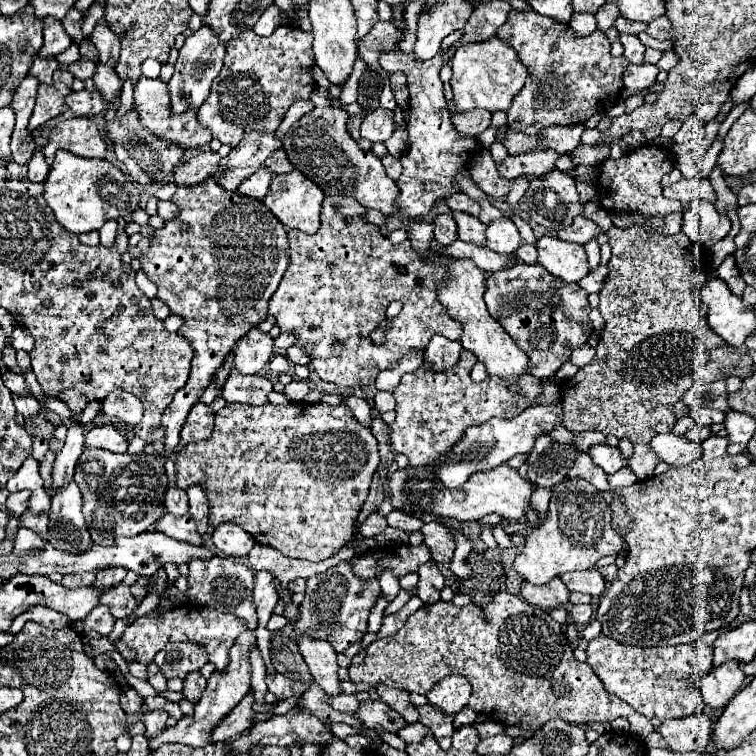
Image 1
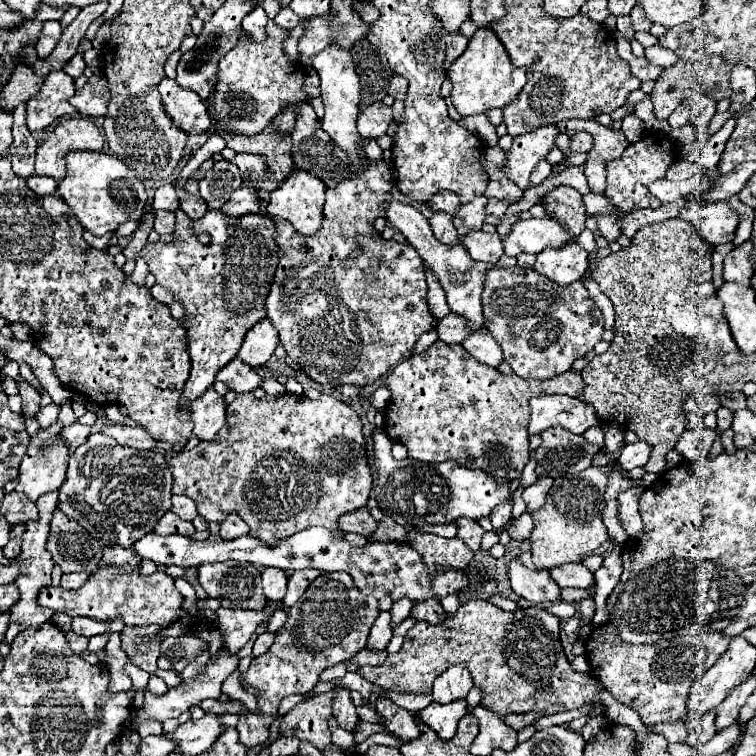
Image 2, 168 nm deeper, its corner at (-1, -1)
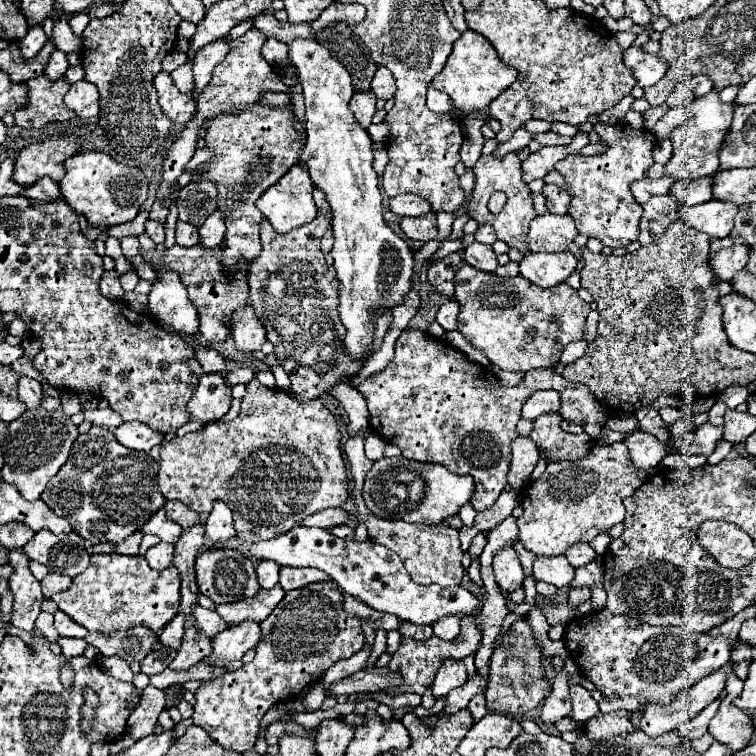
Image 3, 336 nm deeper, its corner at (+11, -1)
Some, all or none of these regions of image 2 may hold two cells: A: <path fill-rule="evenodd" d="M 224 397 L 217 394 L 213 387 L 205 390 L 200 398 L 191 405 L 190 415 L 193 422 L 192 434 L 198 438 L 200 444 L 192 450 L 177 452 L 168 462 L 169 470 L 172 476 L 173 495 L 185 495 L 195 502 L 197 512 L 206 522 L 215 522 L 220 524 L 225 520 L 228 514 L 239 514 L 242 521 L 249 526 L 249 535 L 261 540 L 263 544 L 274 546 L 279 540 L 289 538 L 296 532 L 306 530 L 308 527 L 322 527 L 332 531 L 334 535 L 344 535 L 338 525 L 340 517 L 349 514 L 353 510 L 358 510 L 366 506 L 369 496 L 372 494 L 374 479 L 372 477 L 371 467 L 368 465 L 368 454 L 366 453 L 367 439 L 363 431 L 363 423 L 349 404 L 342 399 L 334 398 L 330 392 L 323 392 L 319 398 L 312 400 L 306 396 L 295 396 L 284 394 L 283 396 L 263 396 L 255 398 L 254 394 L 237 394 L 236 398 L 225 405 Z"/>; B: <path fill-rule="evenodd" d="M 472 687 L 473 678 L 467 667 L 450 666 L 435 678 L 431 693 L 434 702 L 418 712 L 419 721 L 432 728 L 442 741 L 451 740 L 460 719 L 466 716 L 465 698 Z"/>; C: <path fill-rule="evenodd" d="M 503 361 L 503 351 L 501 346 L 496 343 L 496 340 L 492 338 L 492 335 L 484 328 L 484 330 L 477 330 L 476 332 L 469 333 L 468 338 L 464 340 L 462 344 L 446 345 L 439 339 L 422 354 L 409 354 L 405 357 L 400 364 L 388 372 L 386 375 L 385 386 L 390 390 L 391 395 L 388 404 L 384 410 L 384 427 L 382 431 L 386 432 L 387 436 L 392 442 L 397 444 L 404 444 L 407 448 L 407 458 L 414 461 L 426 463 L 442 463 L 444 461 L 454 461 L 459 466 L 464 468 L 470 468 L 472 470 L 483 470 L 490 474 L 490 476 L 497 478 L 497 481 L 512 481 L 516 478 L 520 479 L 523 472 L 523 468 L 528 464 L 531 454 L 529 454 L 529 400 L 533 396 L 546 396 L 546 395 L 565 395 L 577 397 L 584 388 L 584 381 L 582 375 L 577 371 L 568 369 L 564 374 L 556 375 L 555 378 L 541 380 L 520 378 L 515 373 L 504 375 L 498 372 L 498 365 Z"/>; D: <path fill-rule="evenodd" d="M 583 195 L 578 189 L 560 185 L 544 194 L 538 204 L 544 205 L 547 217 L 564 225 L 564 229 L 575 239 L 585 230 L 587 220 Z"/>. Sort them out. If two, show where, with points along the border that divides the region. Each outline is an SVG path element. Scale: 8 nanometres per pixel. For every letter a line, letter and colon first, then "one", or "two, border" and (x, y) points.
A: two, border (227, 406), (225, 408), (225, 421), (221, 428), (213, 438), (201, 441)
B: two, border (464, 699), (460, 698), (448, 703), (434, 702)
C: two, border (462, 344), (476, 360), (496, 367)
D: one

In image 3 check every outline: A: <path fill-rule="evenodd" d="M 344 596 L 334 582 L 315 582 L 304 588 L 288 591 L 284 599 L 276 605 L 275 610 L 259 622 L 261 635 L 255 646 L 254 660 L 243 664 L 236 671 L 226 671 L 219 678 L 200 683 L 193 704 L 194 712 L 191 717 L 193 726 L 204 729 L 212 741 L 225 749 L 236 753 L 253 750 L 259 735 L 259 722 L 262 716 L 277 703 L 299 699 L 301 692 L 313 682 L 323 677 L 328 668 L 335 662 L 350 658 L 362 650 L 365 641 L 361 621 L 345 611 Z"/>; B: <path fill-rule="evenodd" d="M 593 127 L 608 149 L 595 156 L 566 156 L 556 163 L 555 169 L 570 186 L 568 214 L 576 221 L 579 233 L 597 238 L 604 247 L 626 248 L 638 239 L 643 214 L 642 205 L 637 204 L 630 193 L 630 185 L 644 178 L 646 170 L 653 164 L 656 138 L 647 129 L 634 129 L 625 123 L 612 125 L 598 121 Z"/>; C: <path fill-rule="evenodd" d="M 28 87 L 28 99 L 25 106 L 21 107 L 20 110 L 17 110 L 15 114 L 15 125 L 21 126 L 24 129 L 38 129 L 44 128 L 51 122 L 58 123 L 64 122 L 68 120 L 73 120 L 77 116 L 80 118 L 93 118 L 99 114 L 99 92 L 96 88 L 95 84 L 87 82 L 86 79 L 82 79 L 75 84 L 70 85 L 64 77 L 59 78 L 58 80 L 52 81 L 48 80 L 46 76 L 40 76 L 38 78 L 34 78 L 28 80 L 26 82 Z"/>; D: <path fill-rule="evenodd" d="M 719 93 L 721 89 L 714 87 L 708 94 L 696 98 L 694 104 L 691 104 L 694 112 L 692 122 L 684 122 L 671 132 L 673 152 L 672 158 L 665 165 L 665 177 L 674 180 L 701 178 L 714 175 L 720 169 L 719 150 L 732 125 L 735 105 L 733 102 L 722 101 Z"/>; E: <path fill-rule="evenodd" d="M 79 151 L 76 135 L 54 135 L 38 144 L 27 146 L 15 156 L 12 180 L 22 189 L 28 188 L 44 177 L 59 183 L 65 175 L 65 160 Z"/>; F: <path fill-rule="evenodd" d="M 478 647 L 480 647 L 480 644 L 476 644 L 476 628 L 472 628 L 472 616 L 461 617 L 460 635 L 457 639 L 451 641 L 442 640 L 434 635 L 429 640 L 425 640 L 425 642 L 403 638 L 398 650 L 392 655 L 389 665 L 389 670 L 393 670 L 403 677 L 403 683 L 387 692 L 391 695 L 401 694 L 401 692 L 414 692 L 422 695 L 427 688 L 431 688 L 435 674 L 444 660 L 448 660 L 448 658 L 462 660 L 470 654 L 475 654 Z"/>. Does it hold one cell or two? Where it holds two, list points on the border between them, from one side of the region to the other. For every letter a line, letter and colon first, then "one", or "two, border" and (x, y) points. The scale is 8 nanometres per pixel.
A: one
B: one
C: two, border (71, 85), (63, 96), (63, 102), (77, 115)
D: one
E: one
F: one

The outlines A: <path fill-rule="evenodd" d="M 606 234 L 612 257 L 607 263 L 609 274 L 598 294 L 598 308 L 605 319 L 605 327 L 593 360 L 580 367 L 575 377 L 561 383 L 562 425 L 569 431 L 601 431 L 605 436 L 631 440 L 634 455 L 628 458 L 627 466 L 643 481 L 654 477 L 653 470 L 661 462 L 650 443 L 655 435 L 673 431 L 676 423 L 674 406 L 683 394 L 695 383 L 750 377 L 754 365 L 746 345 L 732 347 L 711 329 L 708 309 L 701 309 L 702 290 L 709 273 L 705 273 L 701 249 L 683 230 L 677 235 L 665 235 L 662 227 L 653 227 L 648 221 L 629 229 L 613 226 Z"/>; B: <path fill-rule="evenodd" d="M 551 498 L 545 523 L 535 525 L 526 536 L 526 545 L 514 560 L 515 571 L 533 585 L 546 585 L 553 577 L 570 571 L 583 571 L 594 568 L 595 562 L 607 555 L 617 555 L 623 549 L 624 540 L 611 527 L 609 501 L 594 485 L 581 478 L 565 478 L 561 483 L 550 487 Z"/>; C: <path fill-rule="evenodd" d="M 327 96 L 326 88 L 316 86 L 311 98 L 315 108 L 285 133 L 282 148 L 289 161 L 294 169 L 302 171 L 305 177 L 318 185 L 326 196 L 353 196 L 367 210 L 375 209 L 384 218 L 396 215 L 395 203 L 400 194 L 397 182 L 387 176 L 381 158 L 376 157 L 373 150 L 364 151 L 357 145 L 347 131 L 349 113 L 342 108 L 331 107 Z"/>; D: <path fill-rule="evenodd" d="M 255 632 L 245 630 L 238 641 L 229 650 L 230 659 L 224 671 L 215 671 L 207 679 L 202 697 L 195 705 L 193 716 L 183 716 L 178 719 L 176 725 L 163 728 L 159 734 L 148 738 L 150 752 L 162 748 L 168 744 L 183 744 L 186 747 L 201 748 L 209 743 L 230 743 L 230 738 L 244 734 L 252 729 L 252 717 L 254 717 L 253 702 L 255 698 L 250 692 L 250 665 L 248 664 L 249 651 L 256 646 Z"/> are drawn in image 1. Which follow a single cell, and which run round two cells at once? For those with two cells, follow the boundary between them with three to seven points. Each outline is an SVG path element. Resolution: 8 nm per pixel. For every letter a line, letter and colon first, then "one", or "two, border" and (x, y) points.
A: one
B: one
C: one
D: two, border (250, 692), (212, 729), (209, 737), (212, 741)

